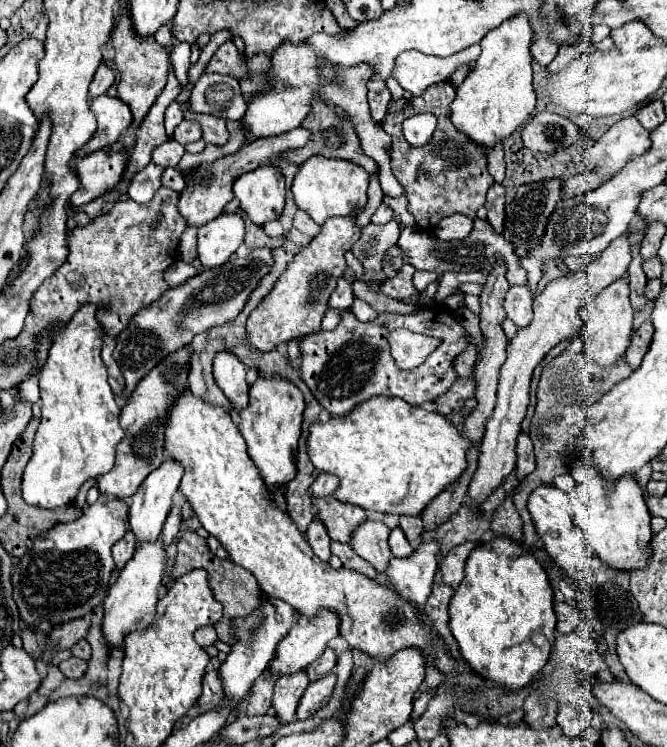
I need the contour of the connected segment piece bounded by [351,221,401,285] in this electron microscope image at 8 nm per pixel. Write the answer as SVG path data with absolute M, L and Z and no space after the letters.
M389 221L385 225L367 225L361 229L359 241L351 247L353 255L363 263L365 283L377 283L381 285L387 275L383 271L383 255L389 247L393 247L399 239L399 223Z

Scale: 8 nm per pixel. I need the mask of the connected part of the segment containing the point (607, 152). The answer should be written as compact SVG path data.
M625 117L591 147L587 147L585 157L599 177L611 179L627 161L643 155L649 147L649 131L643 129L635 117Z

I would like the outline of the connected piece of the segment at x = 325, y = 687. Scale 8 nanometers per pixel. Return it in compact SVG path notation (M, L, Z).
M327 673L327 675L323 675L323 677L319 677L317 681L311 681L311 683L307 685L307 689L303 691L301 699L299 699L295 717L297 717L299 721L305 721L305 719L309 719L311 715L315 715L321 707L325 707L325 705L329 703L329 699L331 699L335 681L337 681L337 675L335 675L335 673Z

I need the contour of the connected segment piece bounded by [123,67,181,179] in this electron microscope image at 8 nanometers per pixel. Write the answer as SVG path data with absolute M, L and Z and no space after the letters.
M169 67L167 87L157 97L157 101L151 105L147 117L141 121L139 129L135 131L137 139L135 139L135 145L129 153L129 165L127 165L127 171L125 171L123 179L131 179L137 171L141 171L147 163L151 163L153 149L167 141L167 133L165 133L165 127L163 127L163 117L165 117L165 109L177 99L179 93L181 93L181 85L179 85L179 81L175 79L175 73Z

